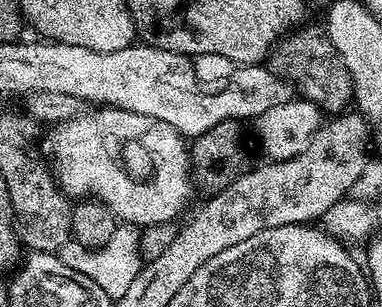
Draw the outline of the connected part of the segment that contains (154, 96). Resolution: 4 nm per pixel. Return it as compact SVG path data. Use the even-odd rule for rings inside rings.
M40 41L40 49L36 49L36 77L44 81L44 93L72 95L92 105L150 115L170 123L186 139L202 135L202 131L210 131L210 127L226 119L261 117L270 107L294 97L293 86L263 64L233 68L221 89L207 93L192 65L193 58L185 53L162 51L147 43L133 43L120 51L96 52L73 44Z

